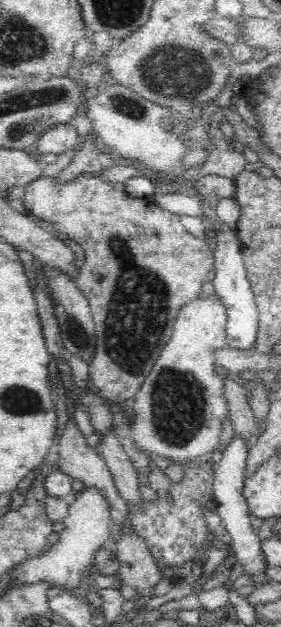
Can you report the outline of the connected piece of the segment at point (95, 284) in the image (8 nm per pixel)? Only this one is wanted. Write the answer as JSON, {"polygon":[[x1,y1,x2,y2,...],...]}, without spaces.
{"polygon":[[86,174,80,175,80,177,76,176,70,182,64,183,64,185,56,184,55,179,55,177,39,178,25,186,25,210,34,216,38,216,38,218,42,218,42,220,51,222,56,229,55,234,62,233,62,235,66,235,66,238,70,239,70,241,76,241,76,243,80,244,80,247,84,249,85,260,76,277,76,286,82,291,82,294,88,298,92,319,94,320,96,351,94,351,92,363,89,364,91,383,93,383,93,386,97,389,97,395,99,395,101,399,106,399,108,403,134,399,136,393,140,391,142,383,144,383,146,377,150,375,150,371,152,371,156,360,160,357,162,349,164,349,164,346,168,343,173,332,174,321,176,321,179,311,184,305,196,301,203,293,202,285,204,285,204,281,208,281,208,273,212,271,212,267,215,267,214,254,206,240,202,240,186,231,186,228,184,228,184,225,181,223,181,218,179,218,178,215,162,209,162,207,156,204,151,197,130,197,126,194,124,183,122,182,114,183,104,178,96,178]]}

